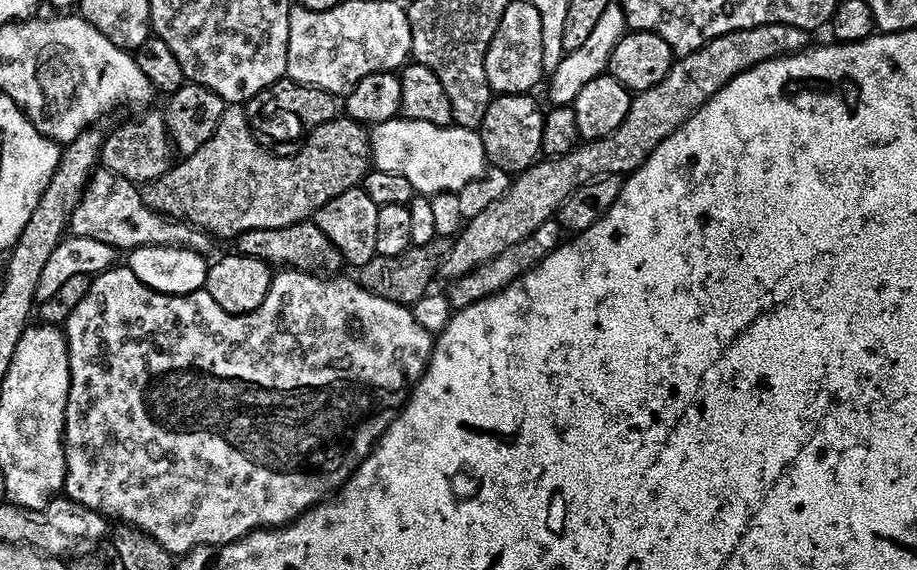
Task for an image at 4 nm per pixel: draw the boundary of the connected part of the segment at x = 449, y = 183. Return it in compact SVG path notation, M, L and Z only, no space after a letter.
M397 118L371 129L372 157L377 169L386 174L410 178L410 186L421 197L431 198L444 192L460 193L471 183L485 179L490 161L479 131L470 128L439 128L430 122Z

